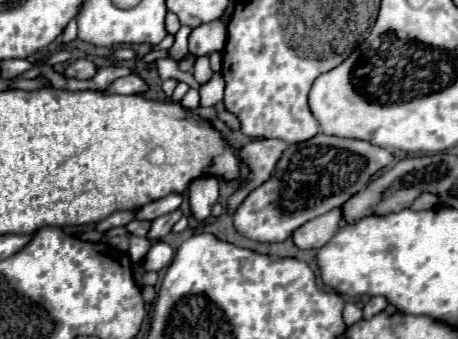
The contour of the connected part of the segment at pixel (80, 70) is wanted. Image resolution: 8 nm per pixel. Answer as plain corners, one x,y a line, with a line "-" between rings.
78,59
72,65
68,65
64,75
76,77
76,79
92,79
96,75
96,65
92,61
88,61
88,59

